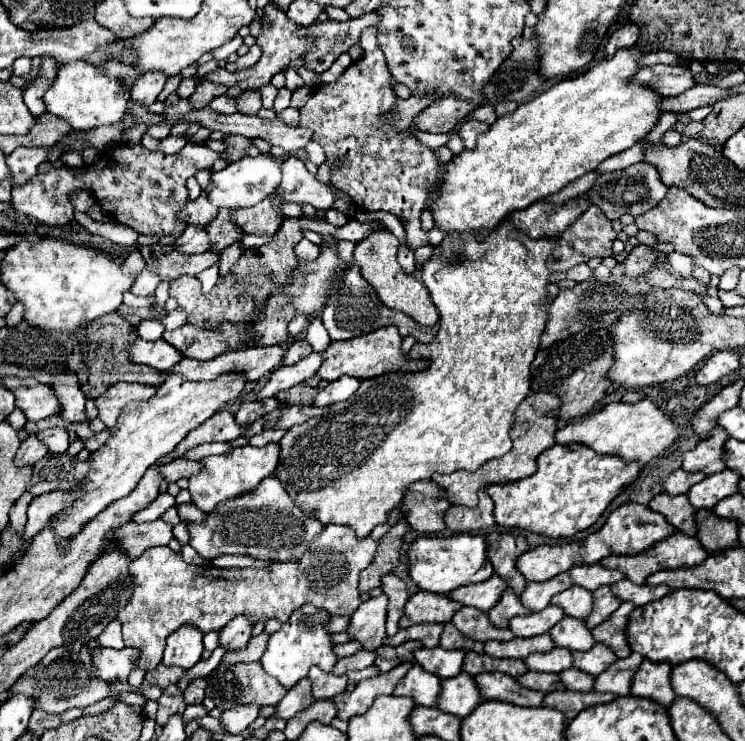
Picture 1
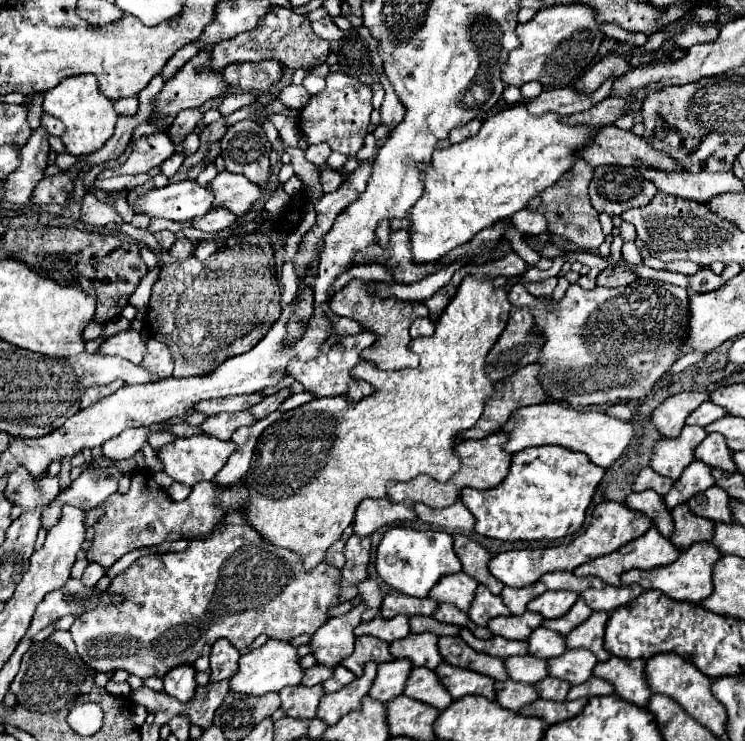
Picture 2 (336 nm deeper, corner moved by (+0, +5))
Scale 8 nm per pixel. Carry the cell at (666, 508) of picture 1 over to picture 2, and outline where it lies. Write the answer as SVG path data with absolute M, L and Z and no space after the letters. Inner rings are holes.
M646 490L646 492L640 492L640 494L632 492L626 498L626 506L646 514L648 518L652 518L654 526L658 528L658 532L664 538L670 538L670 534L674 530L674 522L672 522L670 510L664 504L664 498L658 492L654 492L654 490Z

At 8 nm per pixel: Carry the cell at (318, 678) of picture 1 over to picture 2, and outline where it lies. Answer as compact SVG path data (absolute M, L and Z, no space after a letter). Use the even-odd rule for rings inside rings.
M322 684L316 686L288 686L280 692L282 708L286 710L286 716L292 718L314 718L320 698L324 696Z

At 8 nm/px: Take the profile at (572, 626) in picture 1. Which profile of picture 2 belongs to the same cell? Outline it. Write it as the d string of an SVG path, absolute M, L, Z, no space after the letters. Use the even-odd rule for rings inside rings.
M536 628L530 638L528 638L528 652L532 656L538 656L538 658L554 658L554 656L560 656L566 652L566 640L562 634L558 634L556 630L550 630L550 628Z

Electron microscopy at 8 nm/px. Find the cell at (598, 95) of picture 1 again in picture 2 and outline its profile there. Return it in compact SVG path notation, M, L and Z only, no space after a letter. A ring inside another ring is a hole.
M520 102L512 108L498 110L490 114L480 132L464 140L462 144L452 144L448 150L436 150L432 154L432 164L424 174L424 194L412 208L408 220L412 222L412 254L414 262L434 262L446 256L452 248L470 242L480 230L494 226L498 220L512 218L518 210L526 208L532 198L536 198L542 190L558 182L562 174L568 172L578 150L588 146L594 140L596 128L578 124L562 124L562 116L556 112L546 112L534 116L526 110L526 104Z

